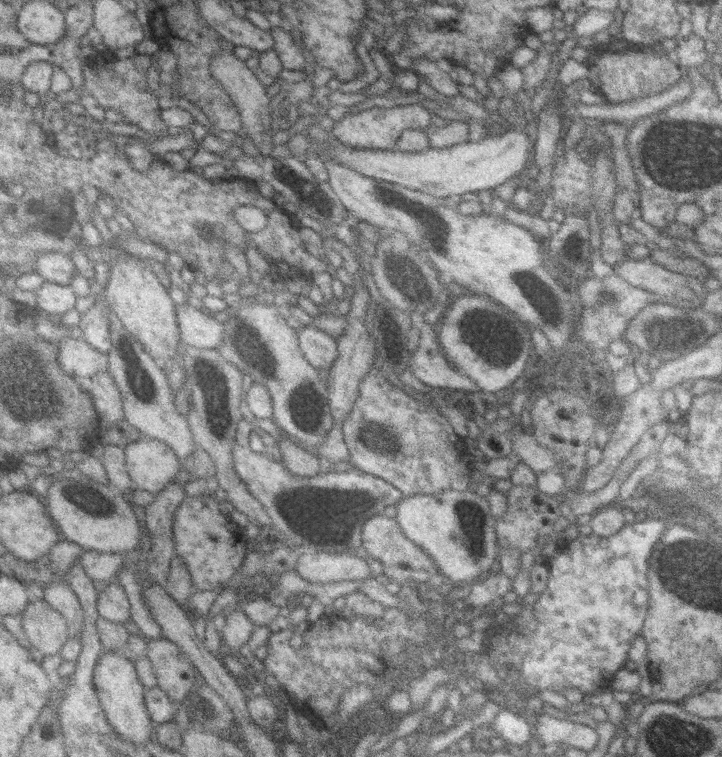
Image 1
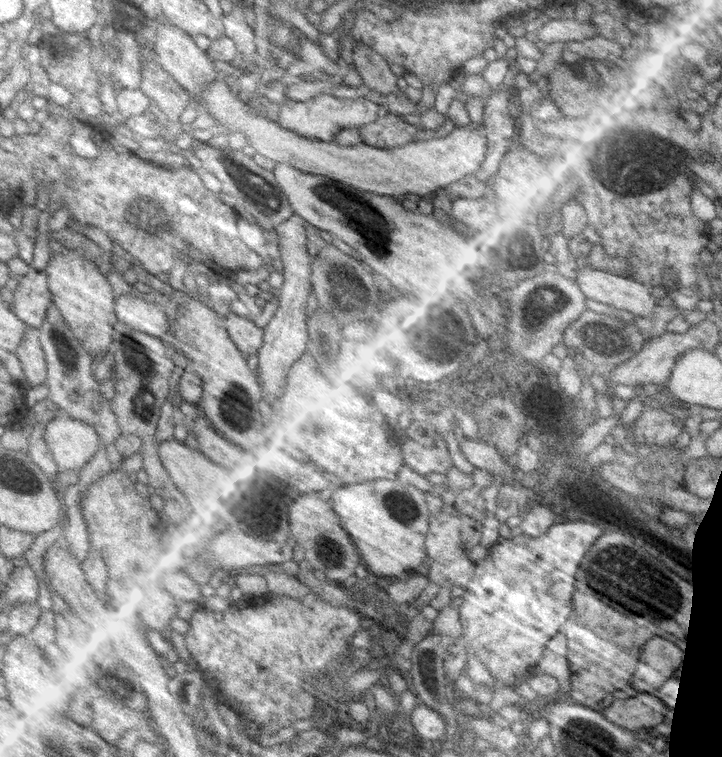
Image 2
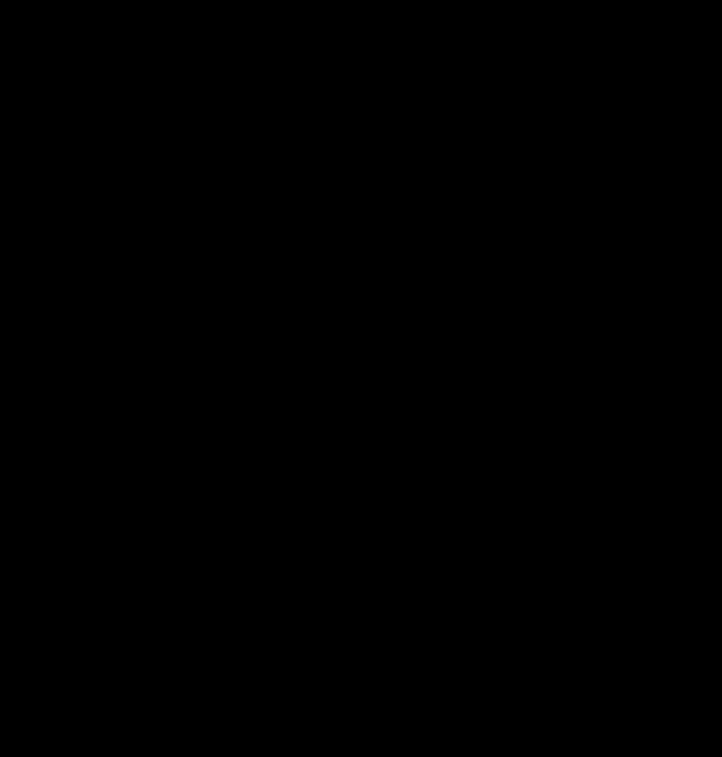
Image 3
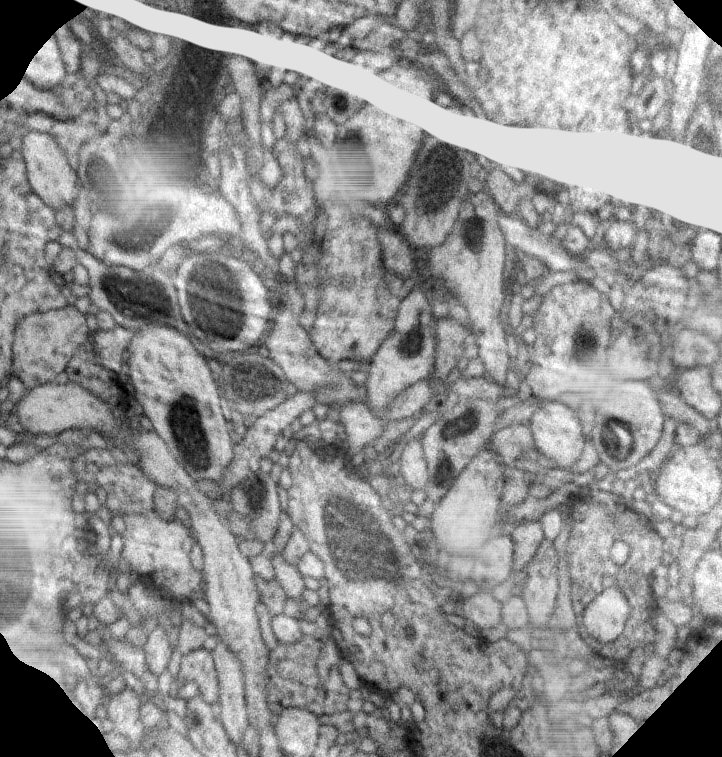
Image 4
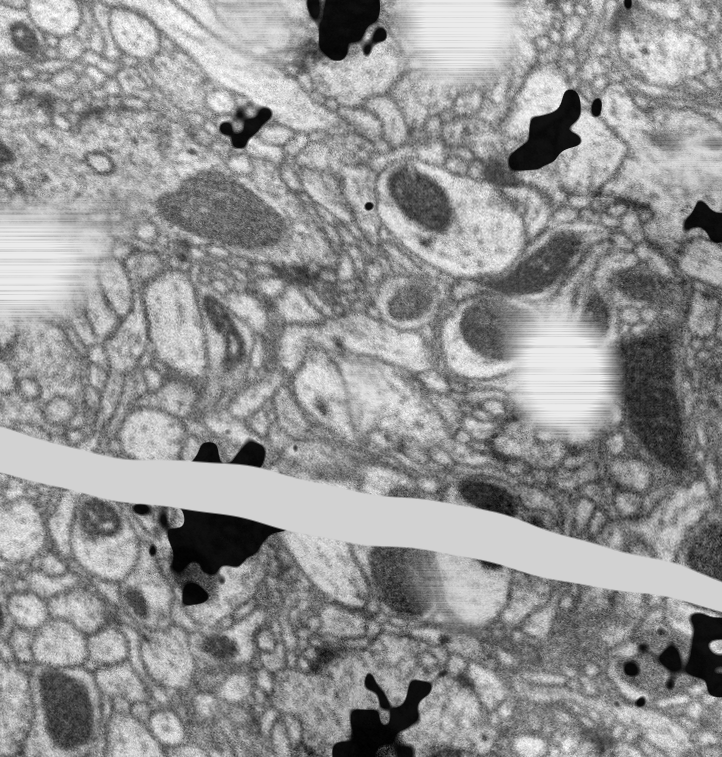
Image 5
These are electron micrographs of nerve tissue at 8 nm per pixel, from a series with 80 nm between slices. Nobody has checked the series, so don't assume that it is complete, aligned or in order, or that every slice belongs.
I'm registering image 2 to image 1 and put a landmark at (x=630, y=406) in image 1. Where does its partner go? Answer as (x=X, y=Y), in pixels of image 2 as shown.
(x=565, y=408)

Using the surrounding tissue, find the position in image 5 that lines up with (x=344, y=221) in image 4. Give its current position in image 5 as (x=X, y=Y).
(x=454, y=455)

